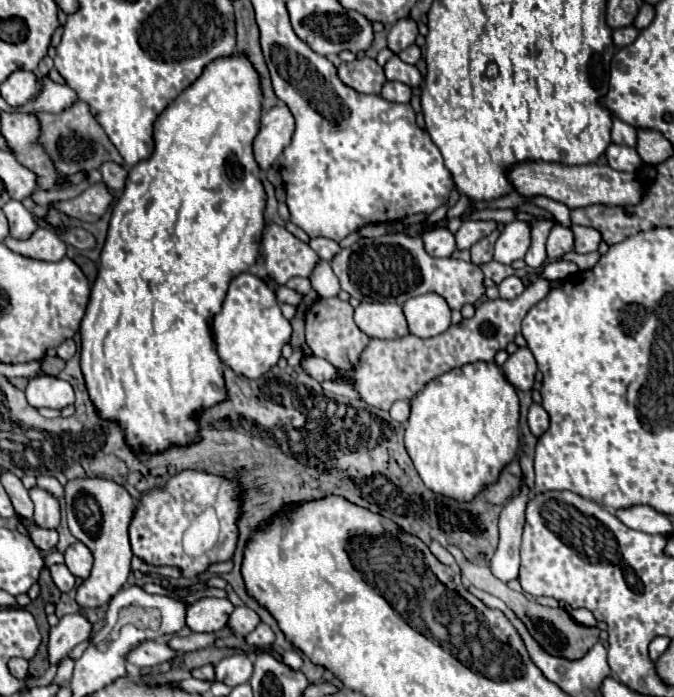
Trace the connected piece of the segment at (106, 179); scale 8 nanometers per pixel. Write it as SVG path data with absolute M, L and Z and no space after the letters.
M102 163L100 173L102 173L102 183L108 189L114 189L114 191L124 189L124 181L126 181L126 169L124 167L120 167L116 163Z

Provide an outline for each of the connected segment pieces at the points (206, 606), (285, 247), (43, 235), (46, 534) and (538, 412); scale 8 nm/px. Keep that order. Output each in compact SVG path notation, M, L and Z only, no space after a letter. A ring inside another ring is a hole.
M202 597L196 603L188 605L186 625L196 633L214 633L228 623L234 605L228 599Z
M266 223L262 235L262 255L266 263L266 275L276 287L286 285L290 277L310 277L318 255L308 243L296 239L290 231L276 223Z
M38 229L28 241L18 241L12 237L6 237L2 241L8 249L24 255L24 257L32 257L32 259L40 259L40 261L60 261L66 257L66 243L58 239L56 233L52 233L50 229Z
M20 519L20 521L26 527L32 543L38 549L42 549L44 553L50 553L56 547L56 543L58 543L58 533L56 530L40 529L34 521L28 521L28 519Z
M532 403L530 413L528 413L528 425L530 425L530 431L536 437L540 437L548 429L548 413L546 413L546 409L542 405Z

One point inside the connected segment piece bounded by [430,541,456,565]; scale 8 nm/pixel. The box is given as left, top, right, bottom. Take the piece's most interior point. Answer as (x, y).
(440, 553)

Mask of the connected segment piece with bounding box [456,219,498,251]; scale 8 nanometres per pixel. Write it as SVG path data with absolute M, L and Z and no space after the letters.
M466 219L462 223L462 227L456 231L456 245L458 249L470 249L476 241L480 241L482 237L486 237L488 233L492 233L498 227L496 221L472 221Z

